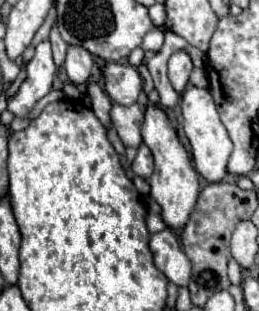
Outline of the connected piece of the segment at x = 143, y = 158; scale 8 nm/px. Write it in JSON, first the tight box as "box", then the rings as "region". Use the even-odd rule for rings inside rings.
{"box":[132,144,154,180],"region":[[[142,144],[138,148],[138,154],[136,154],[134,162],[132,162],[132,170],[134,170],[136,176],[140,176],[144,180],[148,180],[152,176],[152,172],[154,172],[154,160],[152,160],[152,154],[150,154],[150,150],[148,150],[146,144]]]}

